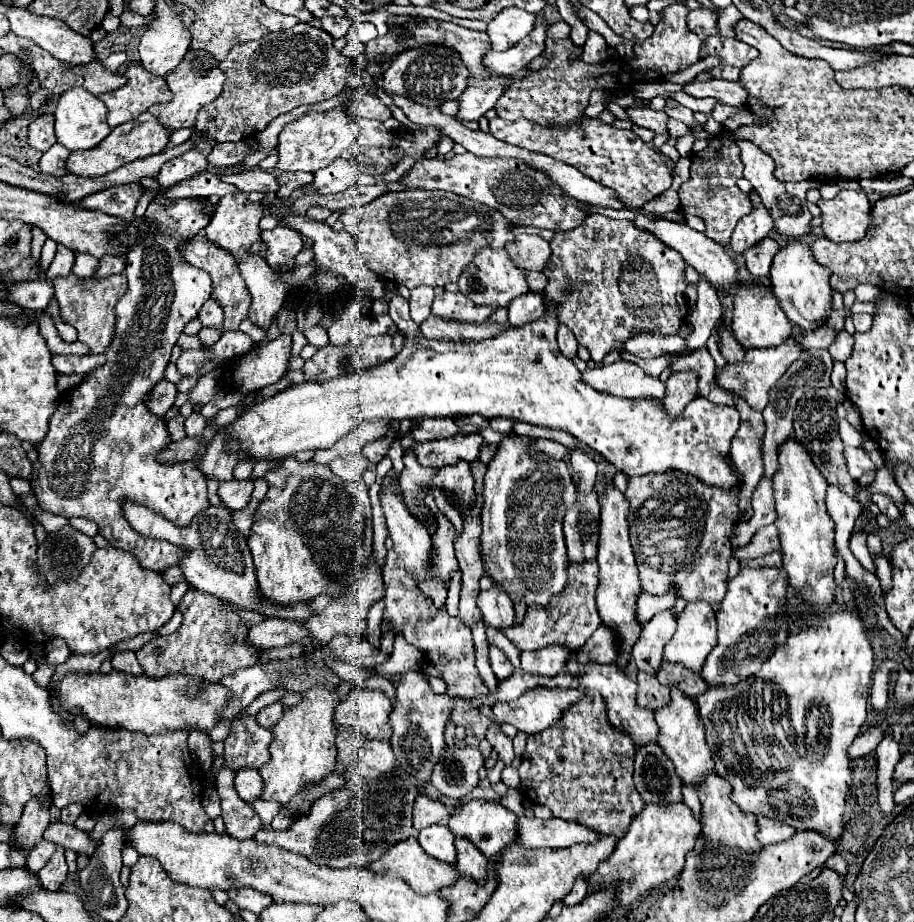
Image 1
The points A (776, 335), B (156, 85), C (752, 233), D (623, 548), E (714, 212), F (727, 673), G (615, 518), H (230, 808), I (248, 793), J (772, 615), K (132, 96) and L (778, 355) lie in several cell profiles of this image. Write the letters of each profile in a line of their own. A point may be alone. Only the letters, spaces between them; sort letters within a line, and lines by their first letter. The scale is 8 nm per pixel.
A
B K
C
D G
E
F J
H
I
L

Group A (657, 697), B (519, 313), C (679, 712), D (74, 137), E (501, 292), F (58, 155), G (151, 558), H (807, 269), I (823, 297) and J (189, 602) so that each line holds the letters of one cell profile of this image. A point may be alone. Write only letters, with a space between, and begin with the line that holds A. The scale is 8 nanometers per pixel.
A
B
C
D
E
F
G
H I
J

